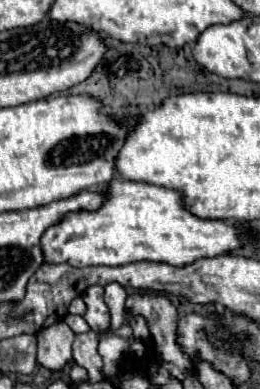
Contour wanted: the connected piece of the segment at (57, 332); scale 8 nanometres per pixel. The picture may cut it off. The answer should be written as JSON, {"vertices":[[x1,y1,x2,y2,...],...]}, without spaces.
{"vertices":[[65,321,53,323,45,331,37,333,37,363,49,371,61,371,71,357,73,331]]}

